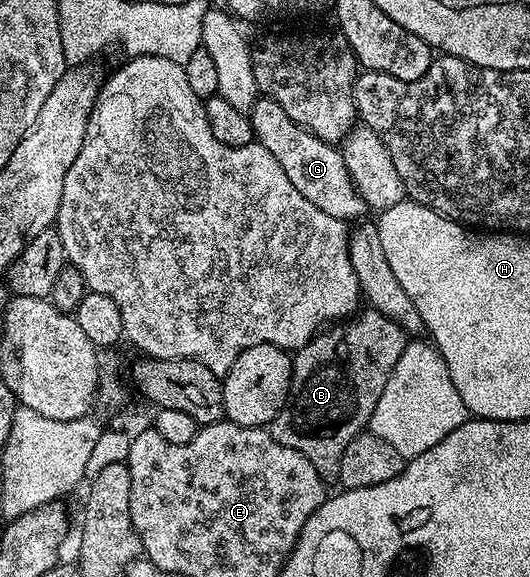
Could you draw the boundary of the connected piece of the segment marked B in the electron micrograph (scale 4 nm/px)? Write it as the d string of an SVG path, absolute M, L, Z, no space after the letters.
M371 307L361 308L351 319L333 323L311 337L292 357L288 401L270 426L274 440L302 451L325 483L335 482L346 443L368 429L368 420L405 344L404 329Z

